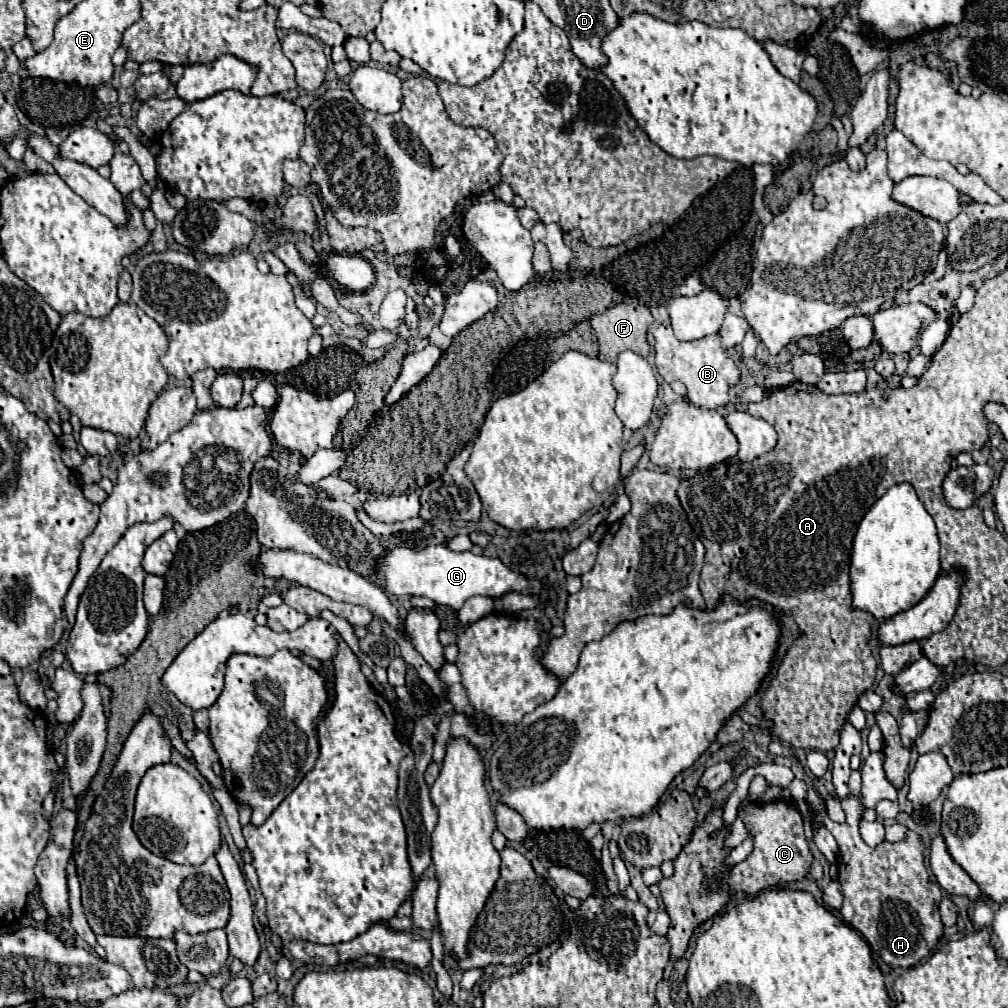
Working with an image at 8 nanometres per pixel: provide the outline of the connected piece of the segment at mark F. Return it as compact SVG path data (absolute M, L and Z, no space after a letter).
M615 304L613 308L593 316L589 322L599 340L599 360L617 362L617 356L623 350L633 350L639 356L649 354L645 334L653 316L645 306Z

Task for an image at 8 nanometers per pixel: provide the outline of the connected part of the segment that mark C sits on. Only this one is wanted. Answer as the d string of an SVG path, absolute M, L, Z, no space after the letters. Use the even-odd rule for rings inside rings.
M773 802L773 804L749 804L743 808L741 818L747 830L753 834L753 852L741 864L735 864L729 872L731 892L757 894L767 886L777 886L793 880L801 880L809 874L813 856L807 848L801 814L793 808L791 802Z

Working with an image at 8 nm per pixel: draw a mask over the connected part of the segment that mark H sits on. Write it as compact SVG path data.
M871 752L861 768L863 786L861 794L841 800L847 822L835 824L821 804L819 796L813 788L807 790L807 804L815 814L813 824L820 824L831 830L835 836L841 860L839 860L839 884L843 890L843 920L859 930L863 938L869 942L871 950L875 950L875 942L879 946L879 956L889 966L911 968L921 962L937 944L943 934L943 924L939 918L939 902L941 888L929 880L925 862L923 862L923 844L915 832L907 832L907 838L901 842L881 842L875 848L869 848L861 840L859 823L865 808L875 808L879 800L897 800L897 790L887 782L883 772L883 752Z

